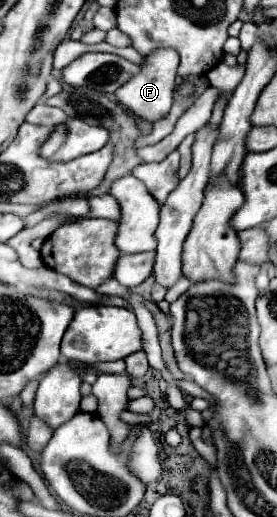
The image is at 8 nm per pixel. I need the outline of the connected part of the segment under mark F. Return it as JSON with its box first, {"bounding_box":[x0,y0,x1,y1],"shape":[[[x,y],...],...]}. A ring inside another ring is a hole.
{"bounding_box":[115,49,179,121],"shape":[[[155,49],[149,55],[143,57],[143,63],[139,65],[139,73],[133,75],[127,85],[123,85],[123,89],[115,91],[115,97],[119,103],[123,103],[125,107],[129,107],[137,117],[147,119],[147,121],[157,121],[161,117],[167,115],[171,103],[173,103],[173,91],[175,91],[175,73],[177,73],[177,65],[179,65],[179,53],[175,49]]]}

